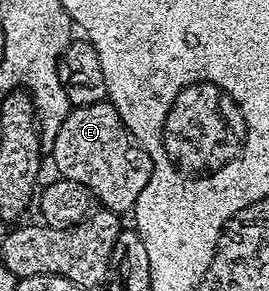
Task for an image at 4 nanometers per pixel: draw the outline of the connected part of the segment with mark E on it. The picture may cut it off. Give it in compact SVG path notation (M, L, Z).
M106 100L77 106L72 108L69 116L65 116L65 124L61 124L61 132L57 132L57 140L49 152L50 161L51 158L55 161L62 177L85 184L85 188L92 190L106 209L120 216L126 215L126 210L127 213L134 211L137 196L141 196L141 188L149 184L151 175L151 155L138 141L113 144L113 134L123 134L126 130L121 116Z

